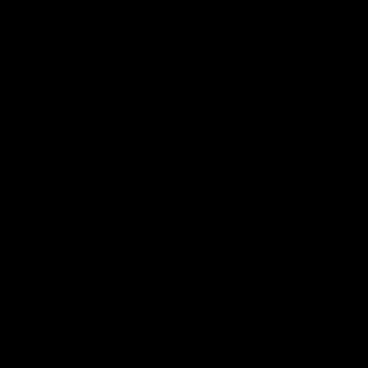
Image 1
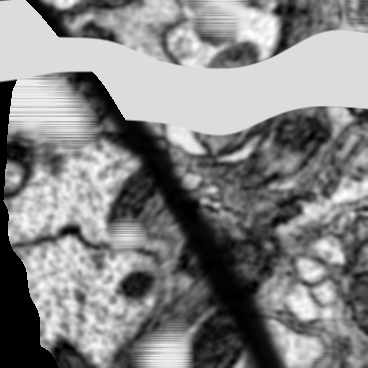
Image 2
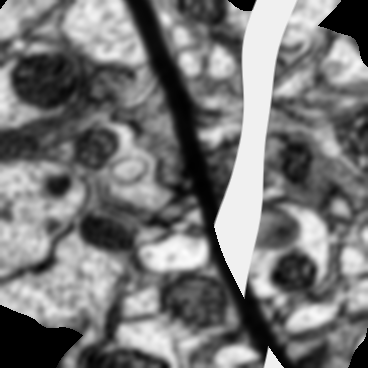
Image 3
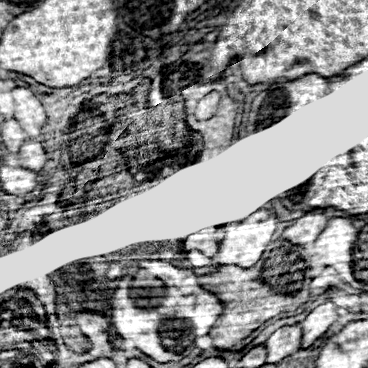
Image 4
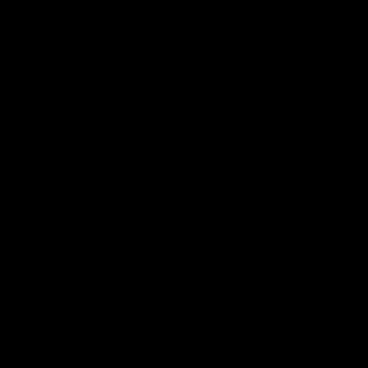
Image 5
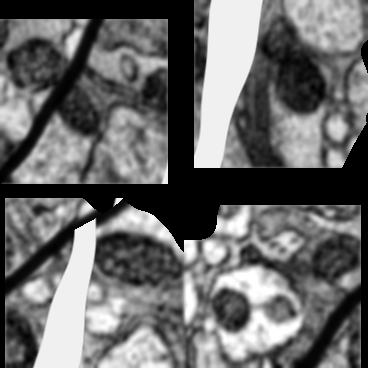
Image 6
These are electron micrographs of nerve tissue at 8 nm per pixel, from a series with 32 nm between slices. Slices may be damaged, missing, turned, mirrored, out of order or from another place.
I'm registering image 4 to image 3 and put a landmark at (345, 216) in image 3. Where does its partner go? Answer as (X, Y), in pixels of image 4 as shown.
(102, 341)

